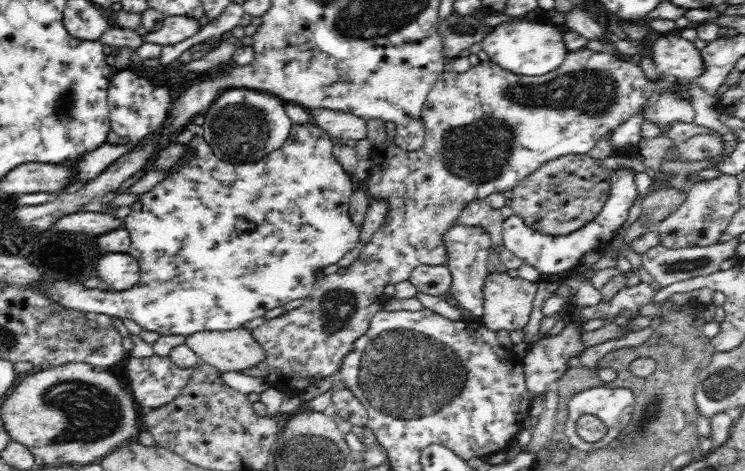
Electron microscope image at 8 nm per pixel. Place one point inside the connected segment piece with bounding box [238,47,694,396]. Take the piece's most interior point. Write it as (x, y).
(486, 129)

